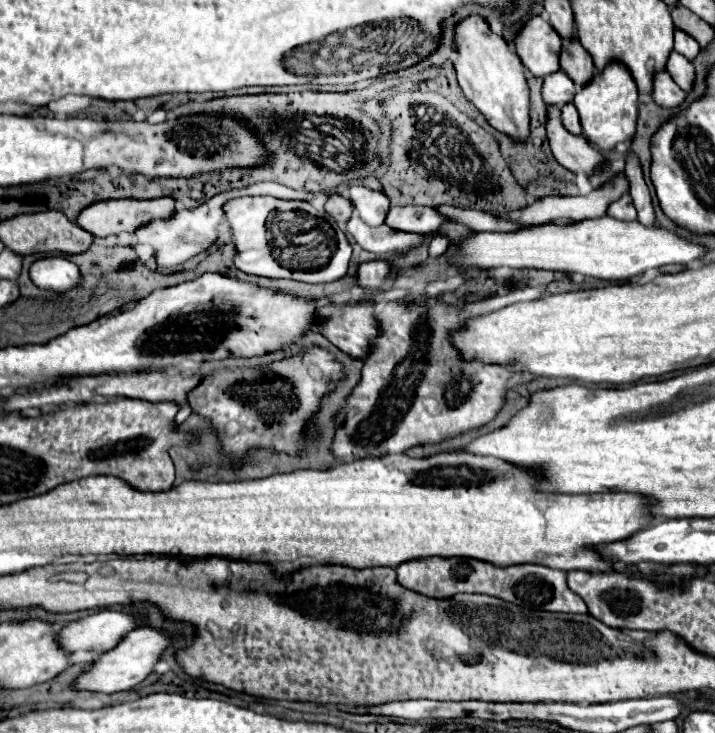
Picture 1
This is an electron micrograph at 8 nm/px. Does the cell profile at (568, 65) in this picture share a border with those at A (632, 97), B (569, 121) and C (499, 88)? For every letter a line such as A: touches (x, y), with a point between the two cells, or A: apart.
A: touches (588, 81)
B: apart
C: apart

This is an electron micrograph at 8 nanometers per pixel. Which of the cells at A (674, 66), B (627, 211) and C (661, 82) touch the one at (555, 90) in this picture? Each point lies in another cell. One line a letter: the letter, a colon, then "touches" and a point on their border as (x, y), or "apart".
A: apart
B: apart
C: apart

